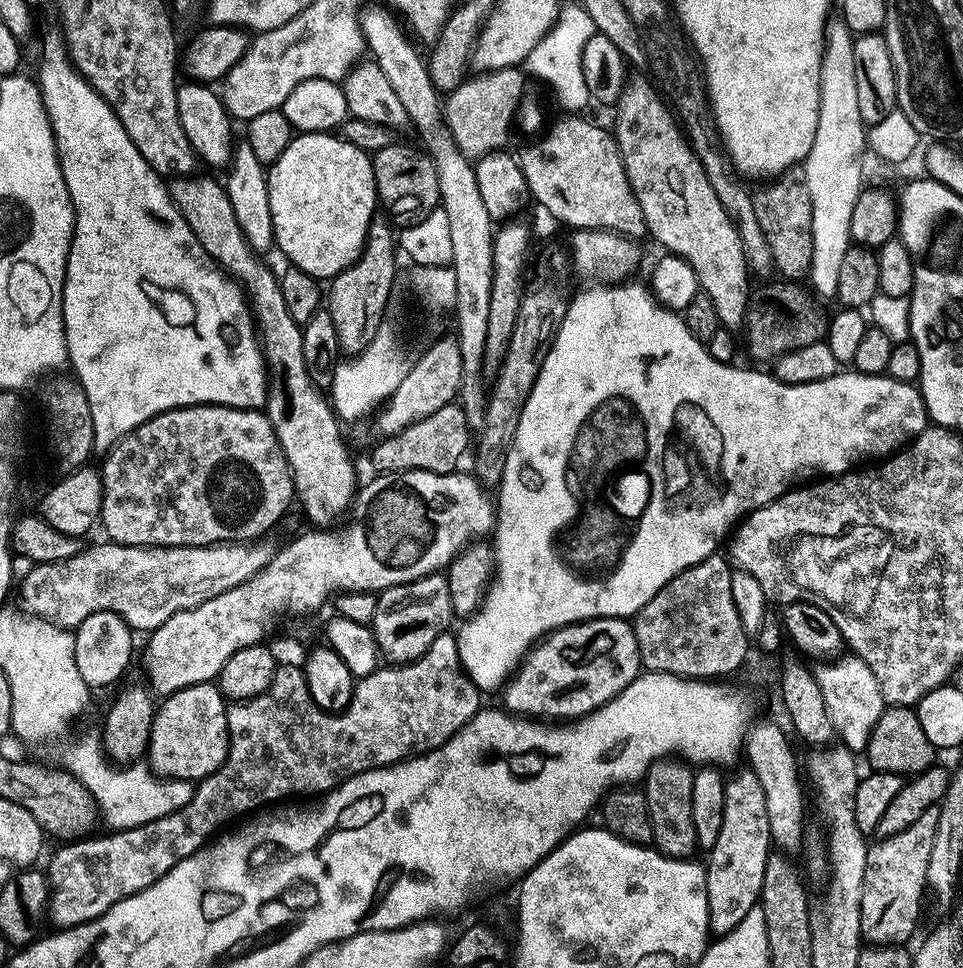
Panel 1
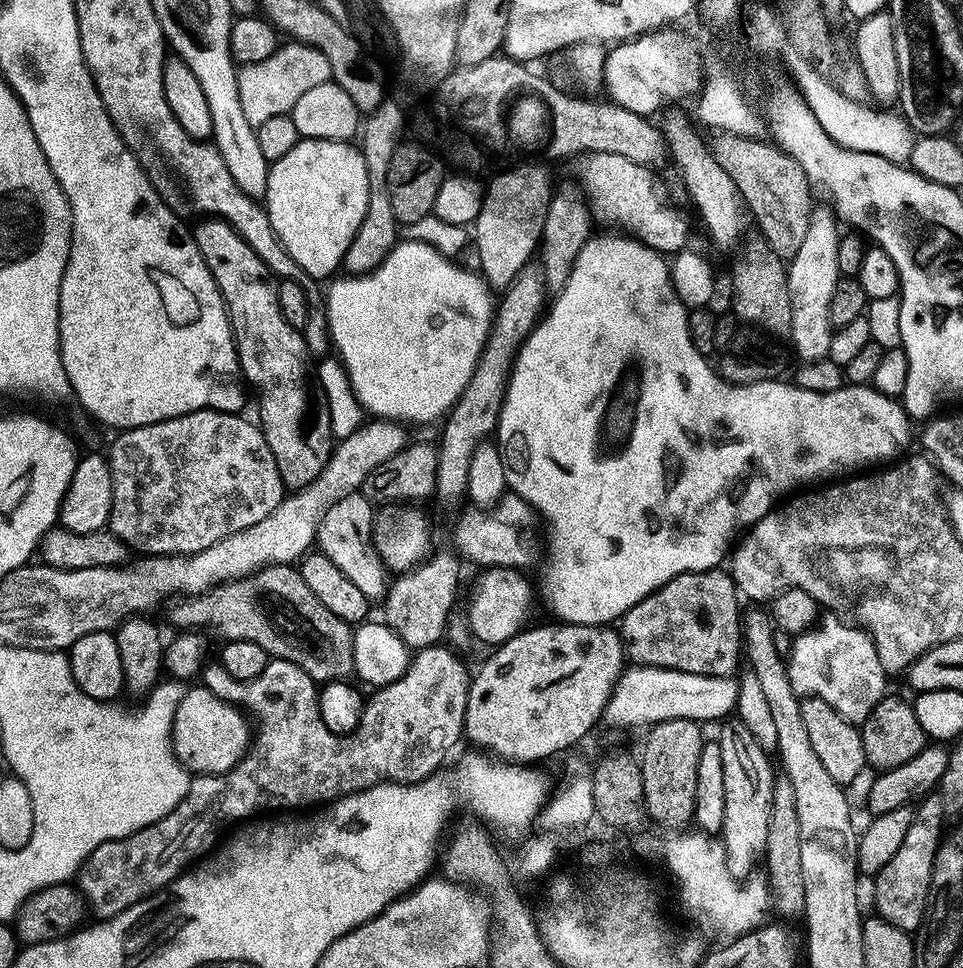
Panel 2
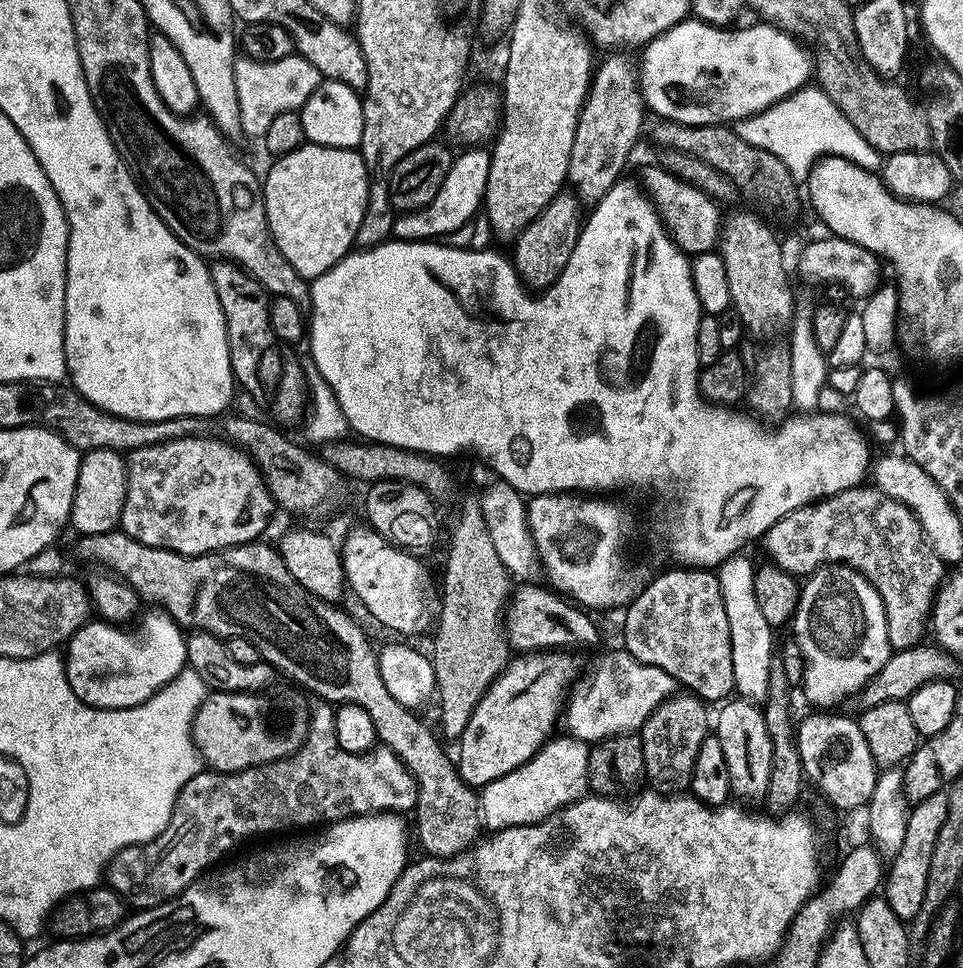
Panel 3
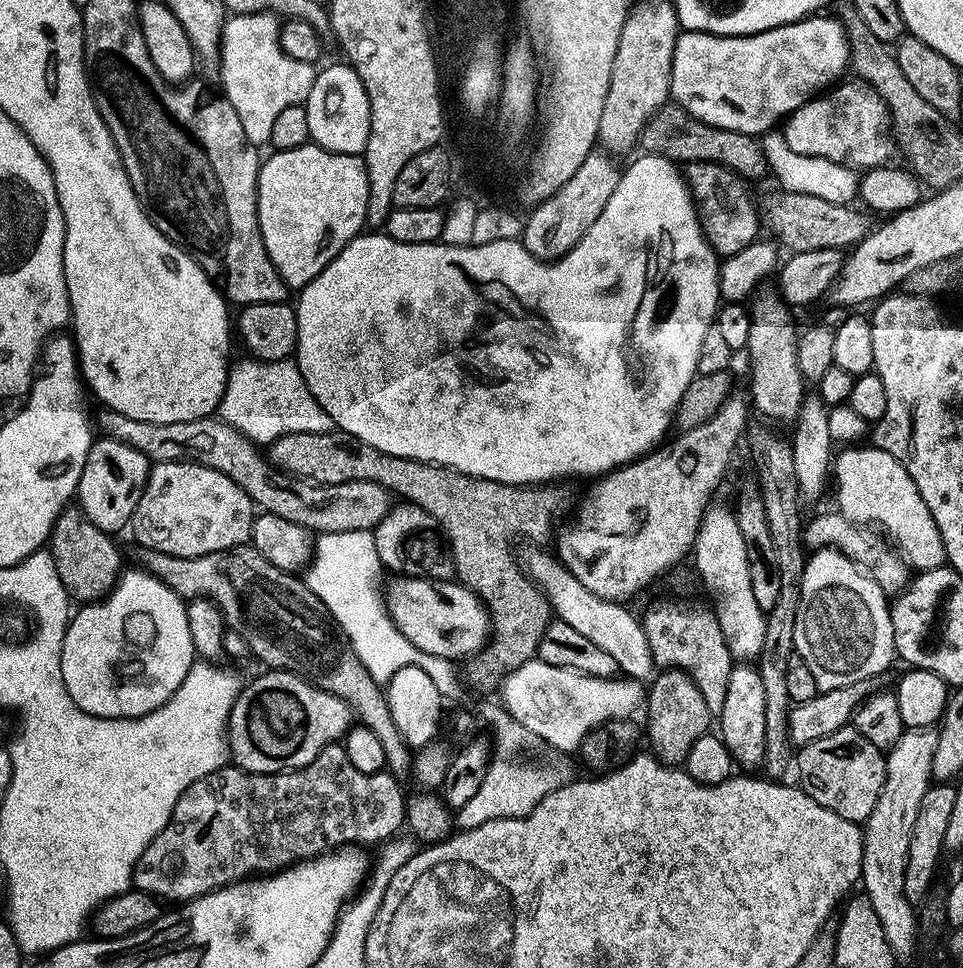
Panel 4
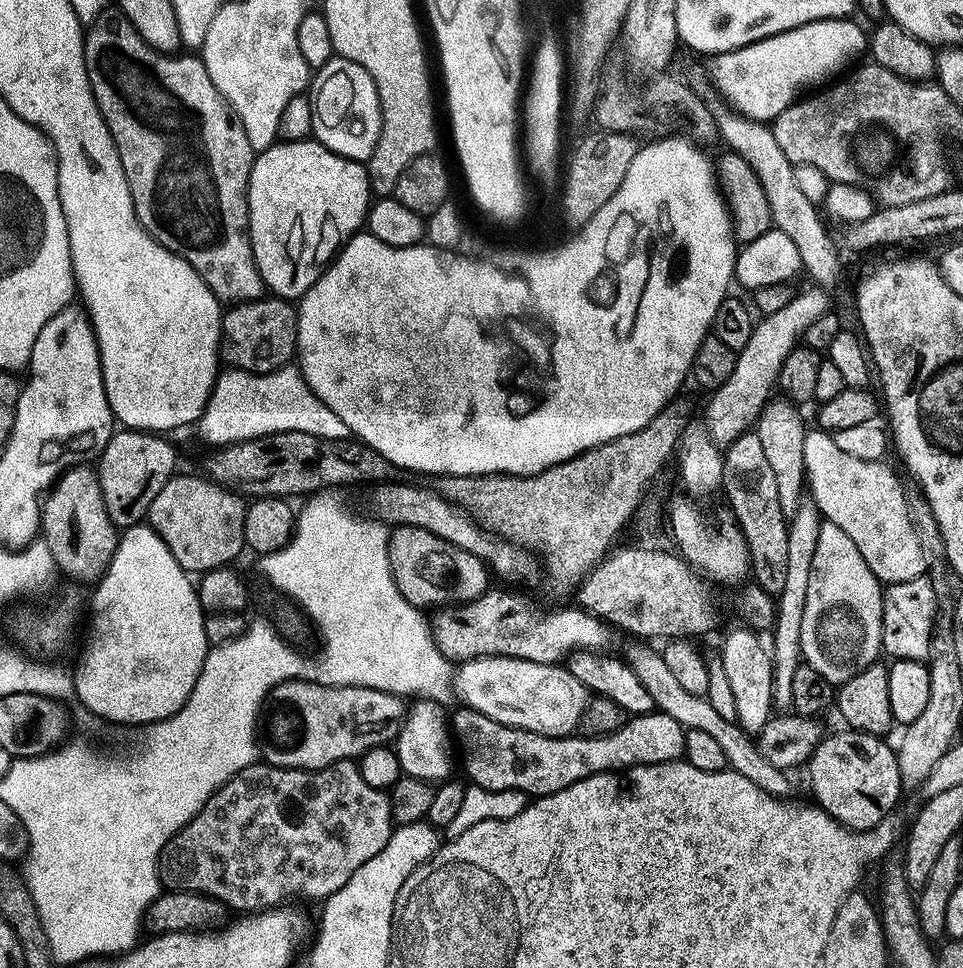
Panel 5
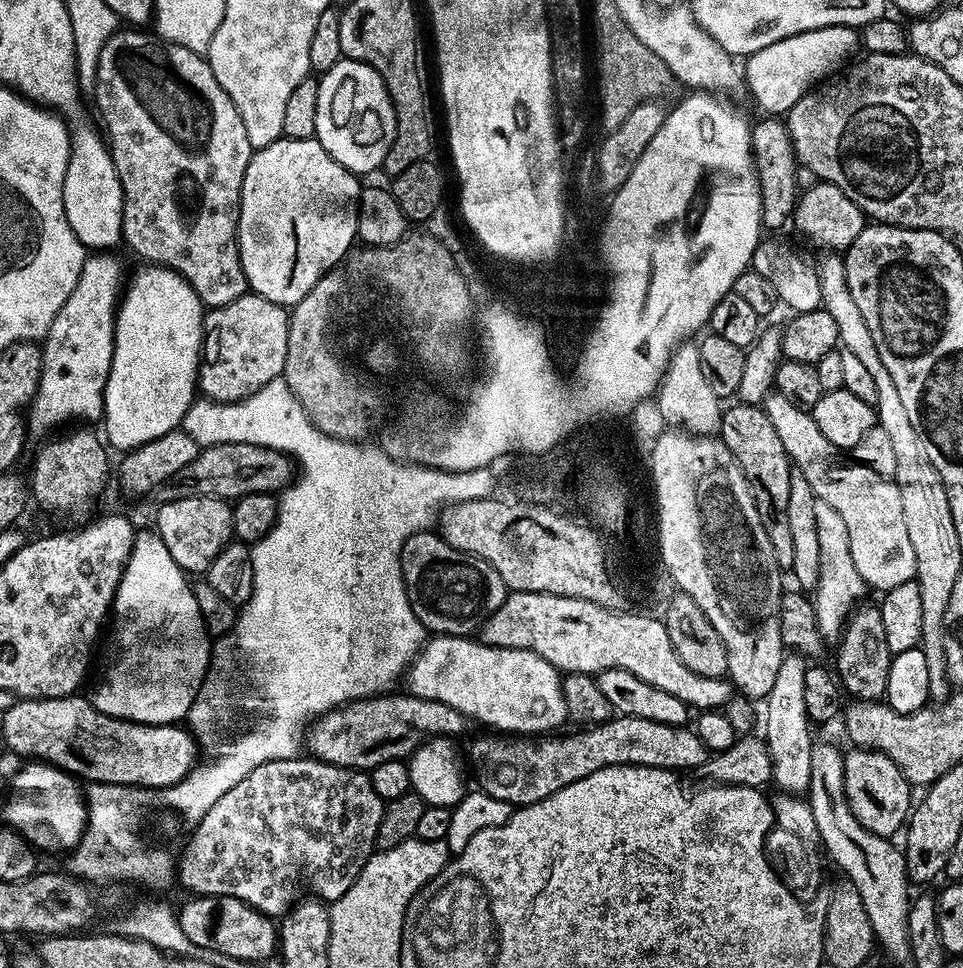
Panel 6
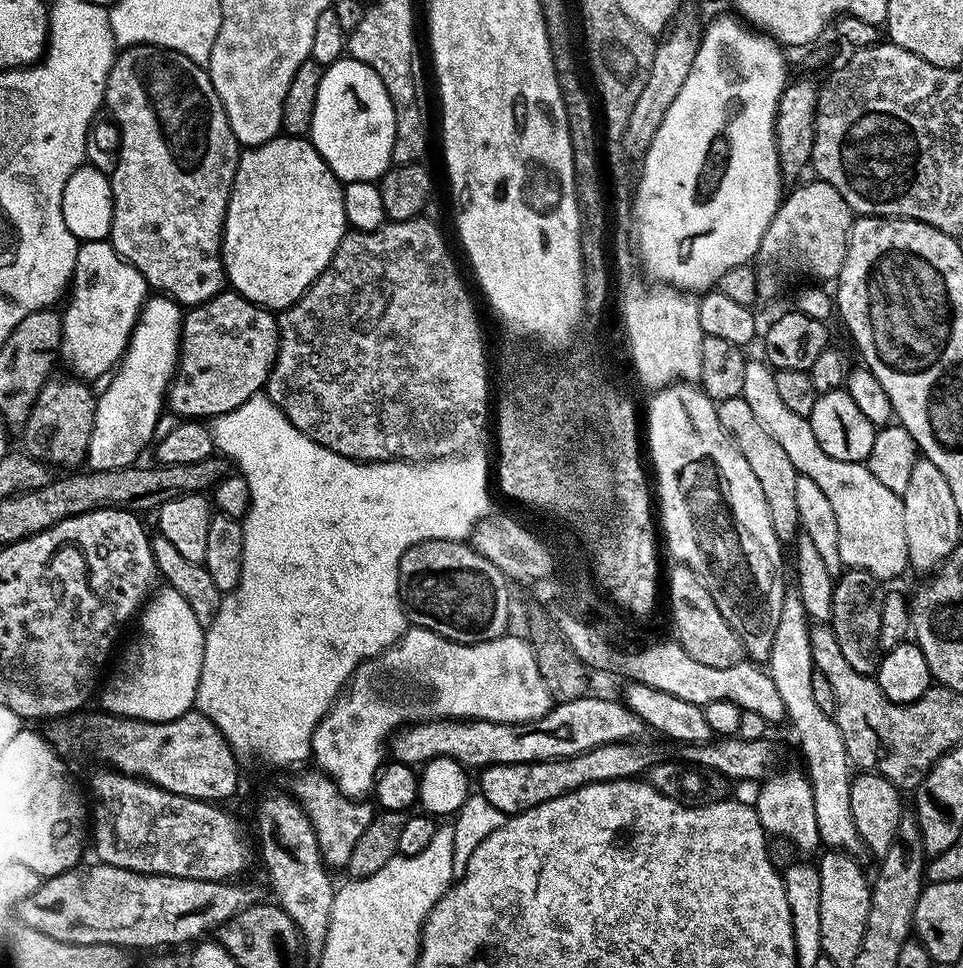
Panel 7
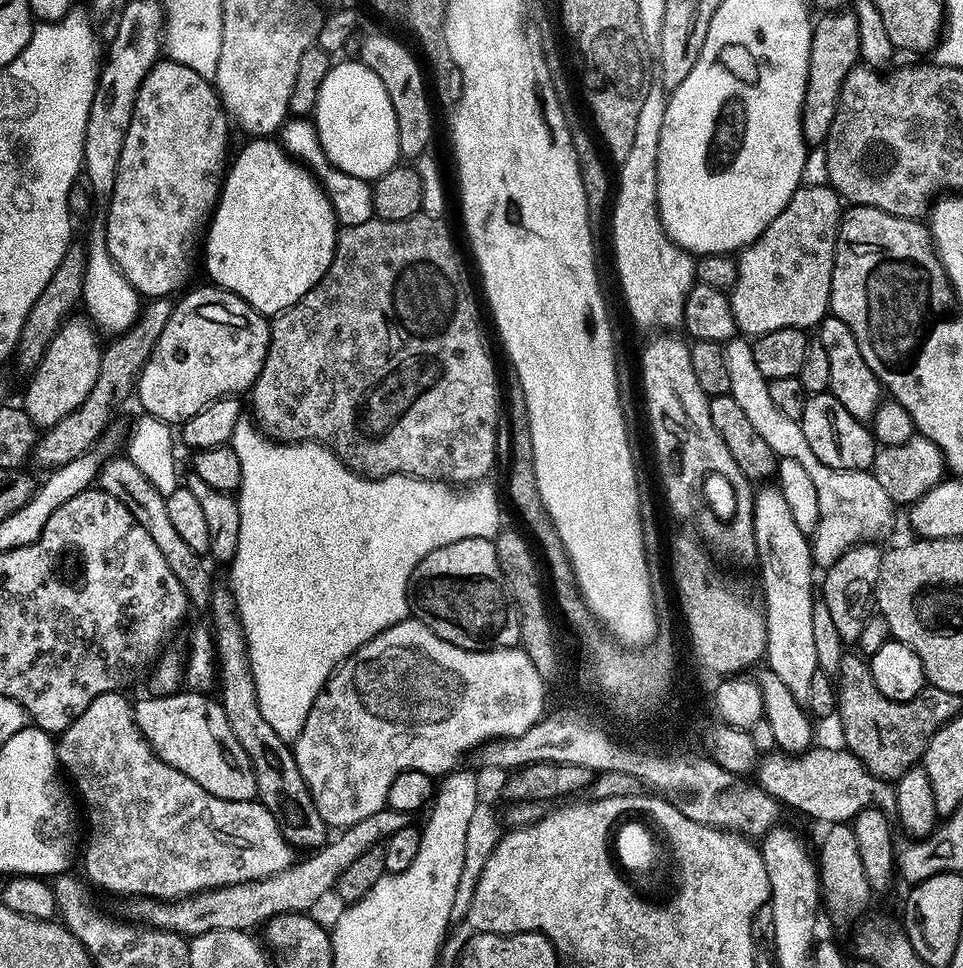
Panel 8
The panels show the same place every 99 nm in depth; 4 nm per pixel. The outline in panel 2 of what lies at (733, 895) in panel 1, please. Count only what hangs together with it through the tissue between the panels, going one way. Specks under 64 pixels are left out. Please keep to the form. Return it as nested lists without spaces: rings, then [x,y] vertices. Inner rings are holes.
[[[739,718],[723,721],[718,743],[722,750],[722,790],[726,790],[726,818],[722,829],[724,861],[733,878],[753,875],[756,859],[761,859],[766,846],[771,800],[777,773],[768,762],[769,753],[750,734]]]

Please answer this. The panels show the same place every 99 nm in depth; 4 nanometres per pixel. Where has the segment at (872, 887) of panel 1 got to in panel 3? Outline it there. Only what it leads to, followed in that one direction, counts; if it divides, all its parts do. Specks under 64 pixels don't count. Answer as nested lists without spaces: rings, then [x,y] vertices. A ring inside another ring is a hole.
[[[947,791],[930,794],[930,798],[922,798],[922,802],[911,805],[906,822],[906,838],[902,838],[902,850],[891,859],[890,869],[882,884],[883,899],[888,901],[890,910],[898,914],[905,922],[912,921],[921,909],[922,900],[926,895],[927,875],[930,869],[930,856],[934,851],[938,832],[947,820]]]

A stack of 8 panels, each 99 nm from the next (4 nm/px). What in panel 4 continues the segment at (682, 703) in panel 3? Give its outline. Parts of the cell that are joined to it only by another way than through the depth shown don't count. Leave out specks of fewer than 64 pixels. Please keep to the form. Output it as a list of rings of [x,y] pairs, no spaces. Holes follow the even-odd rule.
[[[678,668],[661,671],[651,681],[646,692],[647,708],[646,742],[648,738],[651,755],[669,766],[683,765],[686,754],[690,754],[690,746],[709,731],[708,723],[714,720],[714,714],[706,706],[706,698],[702,698],[702,690],[698,690],[691,678]]]

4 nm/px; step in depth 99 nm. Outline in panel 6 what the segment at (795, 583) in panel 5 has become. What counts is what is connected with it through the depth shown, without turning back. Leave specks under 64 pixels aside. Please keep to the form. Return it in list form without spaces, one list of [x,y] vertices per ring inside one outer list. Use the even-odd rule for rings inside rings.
[[[799,654],[785,655],[782,666],[778,666],[778,678],[774,678],[774,686],[770,686],[770,694],[763,705],[765,708],[762,708],[762,736],[768,745],[768,757],[772,759],[772,780],[784,794],[807,793],[810,782],[814,739],[808,730],[810,721],[803,699],[803,684],[806,682],[808,667],[805,657]]]

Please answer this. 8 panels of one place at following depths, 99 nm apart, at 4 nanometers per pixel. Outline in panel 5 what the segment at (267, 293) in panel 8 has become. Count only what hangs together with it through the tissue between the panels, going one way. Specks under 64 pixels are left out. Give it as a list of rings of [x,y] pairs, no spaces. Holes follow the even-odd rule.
[[[315,138],[307,140],[289,140],[277,142],[265,152],[259,153],[252,161],[252,173],[248,183],[248,236],[252,240],[252,257],[258,266],[258,274],[262,274],[265,289],[276,298],[299,298],[307,292],[310,285],[324,272],[325,266],[332,263],[337,252],[361,231],[370,207],[370,189],[368,169],[359,160],[347,160],[337,152],[332,152],[325,144]]]

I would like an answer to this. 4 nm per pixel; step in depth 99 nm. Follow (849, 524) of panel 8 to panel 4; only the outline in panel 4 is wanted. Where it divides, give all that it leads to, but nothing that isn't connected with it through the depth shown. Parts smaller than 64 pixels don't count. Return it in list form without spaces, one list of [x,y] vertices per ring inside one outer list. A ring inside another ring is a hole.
[[[864,446],[864,456],[844,456],[844,460],[839,461],[852,468],[852,472],[840,472],[840,464],[832,464],[836,506],[848,520],[859,524],[877,521],[894,538],[901,559],[917,571],[934,569],[945,563],[947,556],[937,523],[918,493],[917,484],[896,456],[884,448]]]

